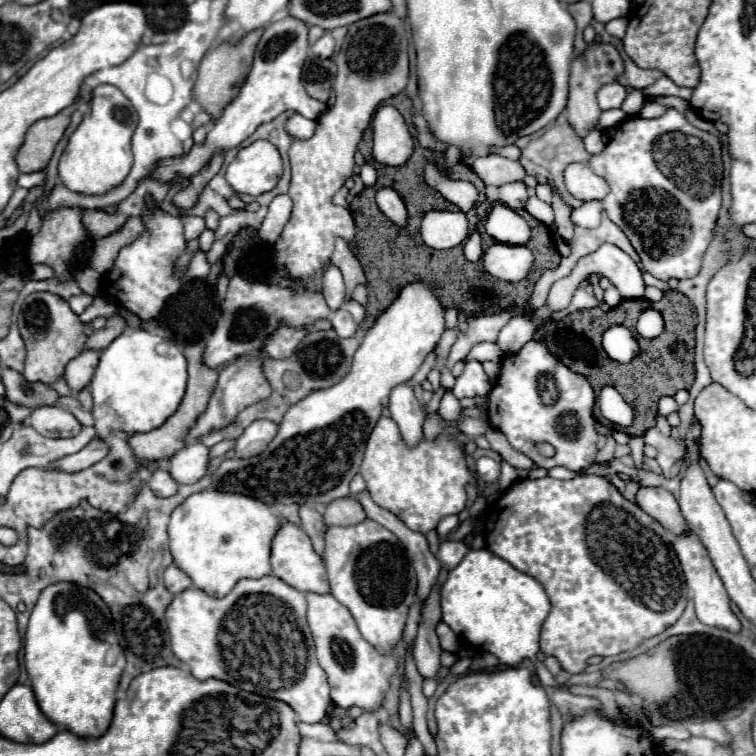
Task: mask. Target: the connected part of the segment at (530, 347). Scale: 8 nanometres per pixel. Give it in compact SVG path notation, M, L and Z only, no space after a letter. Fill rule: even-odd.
M538 341L526 343L516 355L504 355L500 377L488 393L490 425L502 431L516 451L544 469L562 465L578 473L594 463L598 433L592 407L594 391L590 383L554 359L544 343ZM538 441L552 443L556 455L550 459L542 457L536 449Z

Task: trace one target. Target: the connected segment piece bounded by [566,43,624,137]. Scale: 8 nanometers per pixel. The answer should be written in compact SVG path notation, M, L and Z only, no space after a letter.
M592 43L586 47L584 53L574 57L572 73L570 73L570 95L566 105L566 119L580 137L584 137L590 127L594 127L596 119L602 113L596 103L596 91L606 83L614 83L622 73L624 73L624 61L612 43Z

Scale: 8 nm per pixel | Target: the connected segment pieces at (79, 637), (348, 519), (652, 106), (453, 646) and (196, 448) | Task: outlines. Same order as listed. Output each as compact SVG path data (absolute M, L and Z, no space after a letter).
M56 583L40 593L40 599L32 609L24 637L24 665L40 711L54 725L62 725L66 727L66 731L72 731L74 735L86 739L98 739L100 735L104 735L104 731L108 731L118 681L126 665L126 659L122 647L118 645L110 611L92 589L78 587L72 583Z
M346 497L346 499L336 499L332 501L328 507L326 507L326 513L324 513L324 523L328 527L336 525L336 527L348 527L348 525L358 525L366 519L366 513L362 509L362 505L352 499L352 497Z
M648 101L638 115L640 115L640 117L646 117L646 119L652 119L652 117L660 117L662 113L664 113L664 107L662 107L662 105Z
M443 621L438 622L438 625L436 626L436 633L440 641L440 646L443 650L452 653L458 651L459 644L457 635Z
M200 441L186 443L168 459L166 469L176 483L196 483L208 469L208 447Z

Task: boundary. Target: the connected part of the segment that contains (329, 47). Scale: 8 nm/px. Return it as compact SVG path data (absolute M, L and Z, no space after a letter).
M326 33L324 37L320 37L314 45L312 45L312 53L320 59L328 59L334 55L334 39L330 33Z

